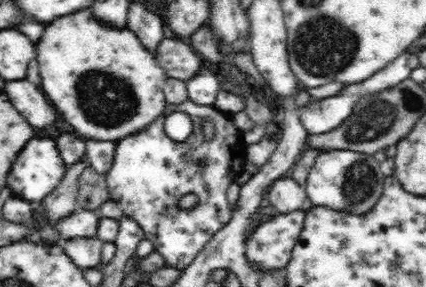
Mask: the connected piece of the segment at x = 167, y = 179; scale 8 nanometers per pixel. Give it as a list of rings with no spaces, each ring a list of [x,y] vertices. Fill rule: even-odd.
[[[189,99],[177,105],[166,104],[163,114],[144,130],[116,141],[114,162],[106,173],[108,201],[115,201],[127,218],[137,222],[168,266],[183,271],[197,259],[211,238],[233,219],[227,189],[231,183],[242,181],[239,173],[229,173],[233,155],[241,145],[241,129],[235,118],[227,113]],[[175,111],[182,111],[192,119],[194,130],[183,143],[173,141],[165,133],[165,119]],[[204,121],[212,123],[215,129],[212,139],[204,136]],[[199,163],[206,163],[206,166],[199,166]],[[185,195],[195,195],[197,206],[181,208],[179,203]]]

